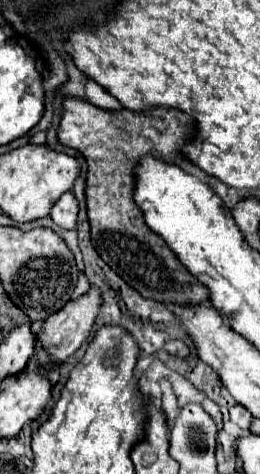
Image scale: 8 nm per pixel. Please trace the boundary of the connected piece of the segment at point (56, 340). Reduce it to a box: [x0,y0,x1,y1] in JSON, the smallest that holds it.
[37,285,99,363]

